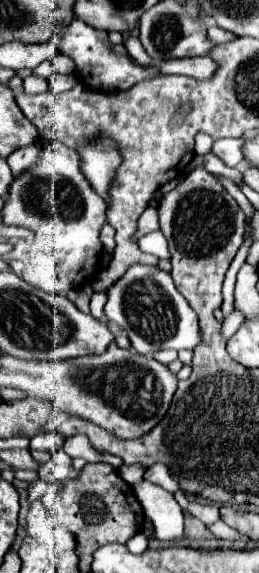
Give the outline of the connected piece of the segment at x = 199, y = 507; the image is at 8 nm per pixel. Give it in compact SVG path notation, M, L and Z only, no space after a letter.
M177 491L177 493L175 493L175 499L179 501L179 505L181 505L183 509L187 509L187 511L189 511L191 515L195 515L197 519L201 519L205 525L217 523L217 521L221 519L221 513L219 513L219 505L217 505L217 503L189 501L183 491Z

